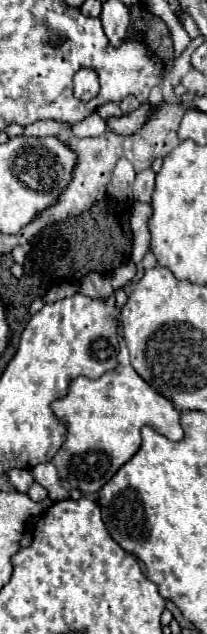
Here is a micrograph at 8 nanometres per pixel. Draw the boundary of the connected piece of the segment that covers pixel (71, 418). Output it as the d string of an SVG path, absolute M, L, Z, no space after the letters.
M120 338L118 366L98 380L78 376L70 382L68 394L52 404L52 412L66 426L66 440L52 458L58 476L80 492L100 490L122 464L126 464L140 448L140 428L150 426L168 440L182 440L180 412L170 400L148 386L130 366L128 348Z

